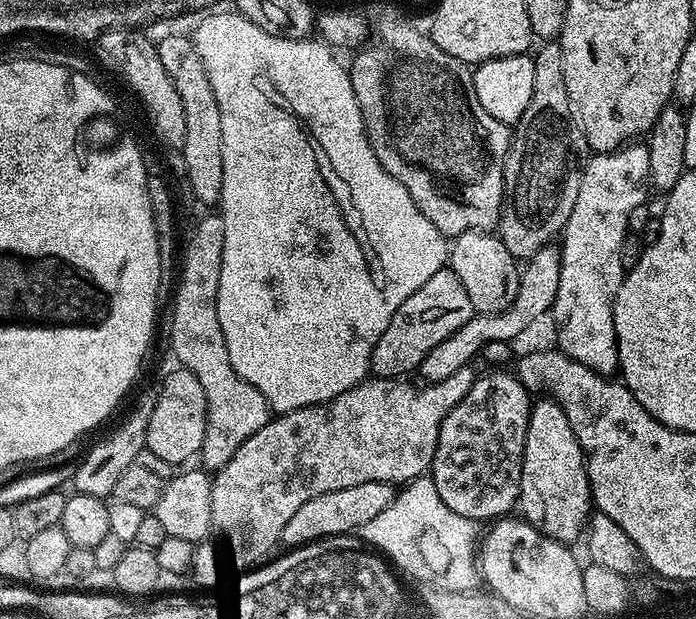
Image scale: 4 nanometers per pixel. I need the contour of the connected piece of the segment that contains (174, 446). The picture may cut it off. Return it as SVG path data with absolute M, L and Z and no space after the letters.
M177 367L175 371L160 384L160 393L152 404L153 413L150 414L145 442L150 451L158 454L158 458L162 458L162 462L173 466L184 466L189 463L187 460L191 456L196 458L200 455L200 447L206 438L208 407L206 394L198 378L194 378L194 374L190 374L190 370L185 368Z

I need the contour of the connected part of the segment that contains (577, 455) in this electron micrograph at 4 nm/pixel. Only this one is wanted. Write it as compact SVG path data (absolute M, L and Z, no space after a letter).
M537 399L533 403L526 430L518 501L519 515L559 544L572 546L579 536L581 539L585 535L593 508L584 451L570 426L570 418L566 418L557 400Z

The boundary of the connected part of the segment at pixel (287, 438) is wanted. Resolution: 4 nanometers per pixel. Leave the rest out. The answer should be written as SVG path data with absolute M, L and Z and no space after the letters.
M471 367L460 368L442 382L420 386L424 388L415 388L404 378L369 378L325 404L273 415L262 430L250 434L250 438L238 446L230 462L215 469L208 534L192 549L193 582L200 588L212 588L227 572L240 574L267 561L273 555L272 547L281 543L286 522L290 522L310 498L318 498L318 494L346 490L346 486L362 486L362 482L403 486L425 475L432 466L442 422L454 406L466 398L470 386L474 386L477 373L472 371Z

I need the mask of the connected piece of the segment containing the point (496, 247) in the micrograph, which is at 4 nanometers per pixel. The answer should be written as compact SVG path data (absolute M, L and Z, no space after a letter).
M491 231L464 232L455 237L450 244L450 267L454 274L458 274L462 286L466 286L466 294L470 294L470 302L477 313L501 312L518 294L518 261L510 254L510 250L506 250L499 235Z

